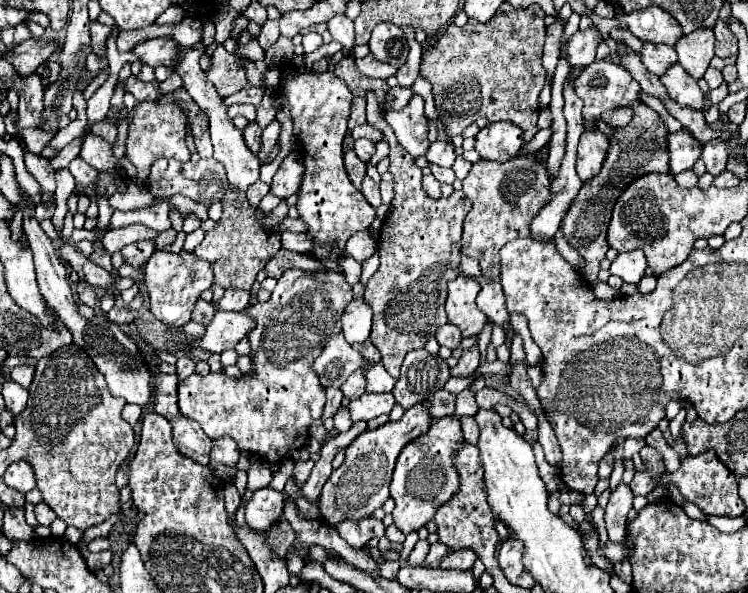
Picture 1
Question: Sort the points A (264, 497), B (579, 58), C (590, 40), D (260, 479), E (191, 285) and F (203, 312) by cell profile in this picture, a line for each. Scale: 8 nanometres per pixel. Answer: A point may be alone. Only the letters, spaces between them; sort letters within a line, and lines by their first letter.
A
B C
D
E
F

